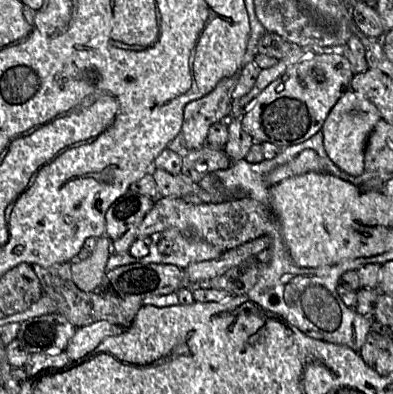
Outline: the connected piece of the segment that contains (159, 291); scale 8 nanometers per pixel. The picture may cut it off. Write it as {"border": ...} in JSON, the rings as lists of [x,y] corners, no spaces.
{"border":[[[132,263],[106,272],[98,292],[114,299],[121,306],[124,319],[132,324],[139,309],[144,305],[143,300],[146,297],[167,295],[185,287],[189,287],[185,269],[173,264]]]}

